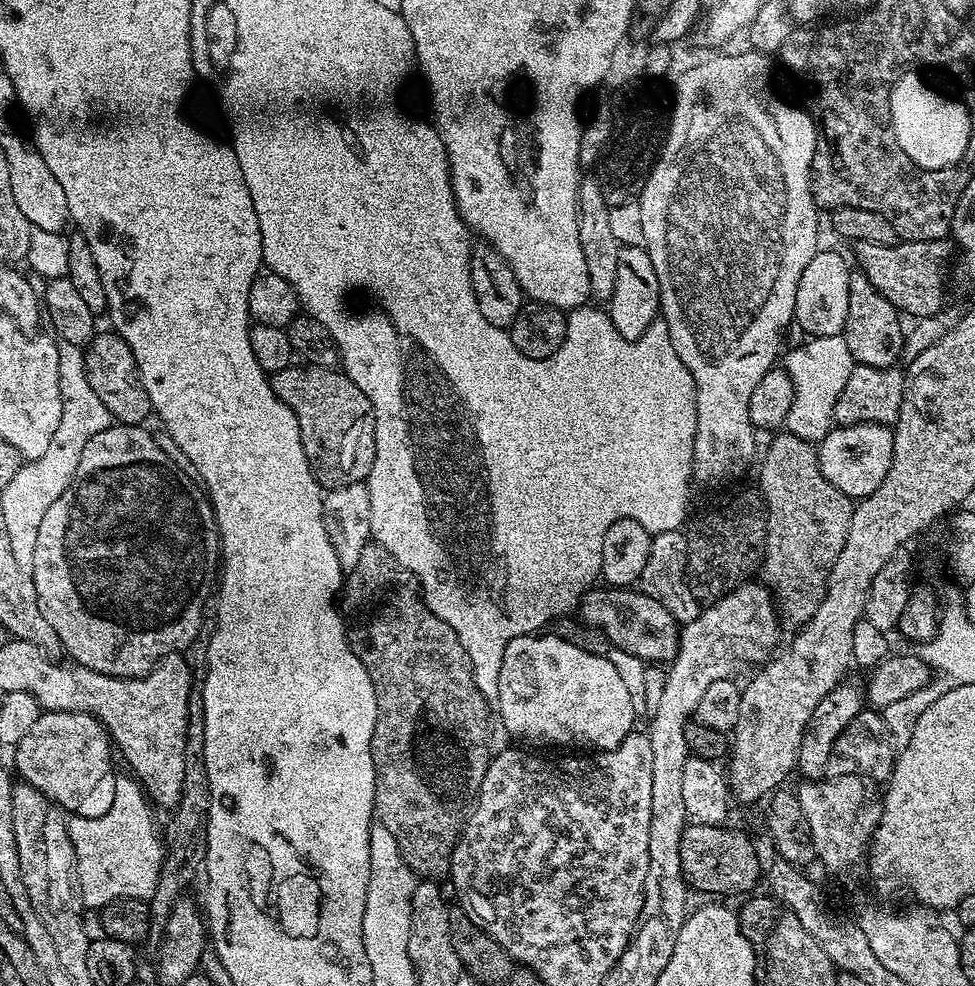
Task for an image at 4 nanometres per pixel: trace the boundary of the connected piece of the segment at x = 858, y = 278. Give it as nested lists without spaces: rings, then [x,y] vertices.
[[[859,270],[849,271],[850,278],[850,302],[848,303],[848,317],[844,323],[843,337],[846,346],[850,346],[850,354],[856,364],[865,364],[875,368],[890,368],[897,363],[900,351],[904,348],[904,328],[900,325],[901,313],[896,307],[866,278],[866,274]]]

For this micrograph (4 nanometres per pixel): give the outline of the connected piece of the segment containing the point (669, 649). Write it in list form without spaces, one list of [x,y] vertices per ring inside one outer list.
[[[600,587],[589,588],[578,601],[579,619],[583,623],[606,634],[611,647],[636,655],[640,660],[645,662],[675,660],[678,647],[678,621],[660,602],[644,591],[633,590],[631,587]]]

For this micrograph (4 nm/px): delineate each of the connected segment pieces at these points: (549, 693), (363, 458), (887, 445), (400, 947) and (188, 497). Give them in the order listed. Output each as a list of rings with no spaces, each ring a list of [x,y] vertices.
[[[544,635],[514,638],[502,654],[502,674],[498,674],[495,703],[500,704],[500,720],[505,730],[512,736],[541,740],[544,744],[589,744],[592,750],[617,748],[633,731],[632,723],[638,720],[618,670],[614,670],[607,656],[578,650],[578,646],[566,642],[561,636]]]
[[[305,363],[304,368],[296,367],[289,366],[271,373],[270,383],[272,393],[290,409],[294,418],[298,418],[302,450],[317,484],[321,489],[333,490],[365,483],[376,457],[376,415],[370,398],[366,398],[366,394],[354,386],[350,377],[336,368],[320,368],[317,364],[309,363]]]
[[[855,424],[849,428],[833,427],[818,445],[821,474],[846,496],[863,498],[874,494],[890,470],[894,442],[893,429],[883,424]]]
[[[382,826],[369,831],[370,842],[370,882],[364,903],[362,918],[362,938],[366,948],[366,958],[370,964],[376,960],[384,960],[384,956],[405,956],[410,942],[410,906],[412,892],[418,880],[408,864],[400,857],[398,842],[394,842],[394,834]]]
[[[116,424],[98,433],[96,439],[86,442],[70,486],[62,494],[62,498],[58,498],[58,502],[50,506],[38,529],[31,578],[38,590],[38,606],[42,610],[42,618],[46,618],[50,626],[54,626],[54,634],[58,634],[61,649],[65,653],[68,651],[75,663],[103,676],[143,676],[171,652],[180,652],[190,647],[200,632],[199,616],[204,612],[204,603],[211,592],[213,595],[214,585],[218,580],[218,557],[222,549],[216,513],[212,510],[209,497],[202,491],[199,483],[191,481],[172,467],[170,458],[166,458],[166,454],[158,450],[155,435],[151,431],[148,433],[146,429],[147,427],[138,424]]]

